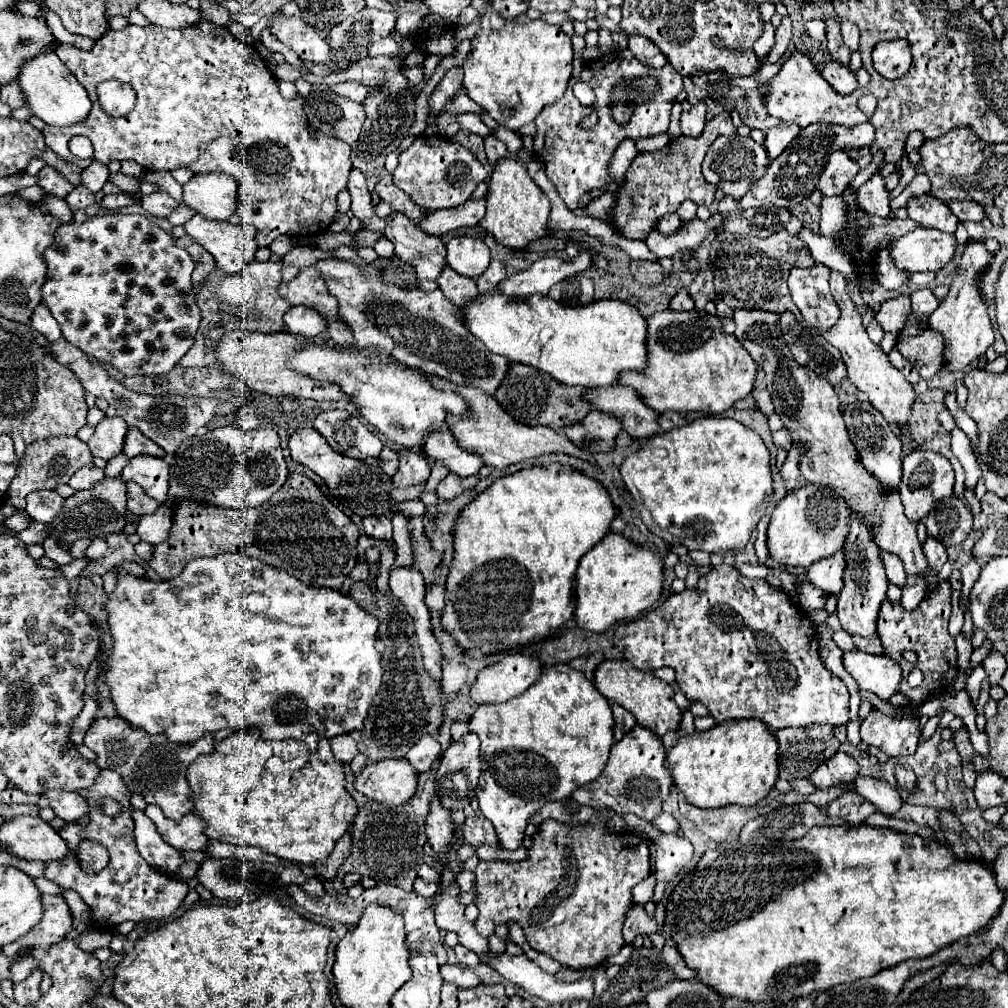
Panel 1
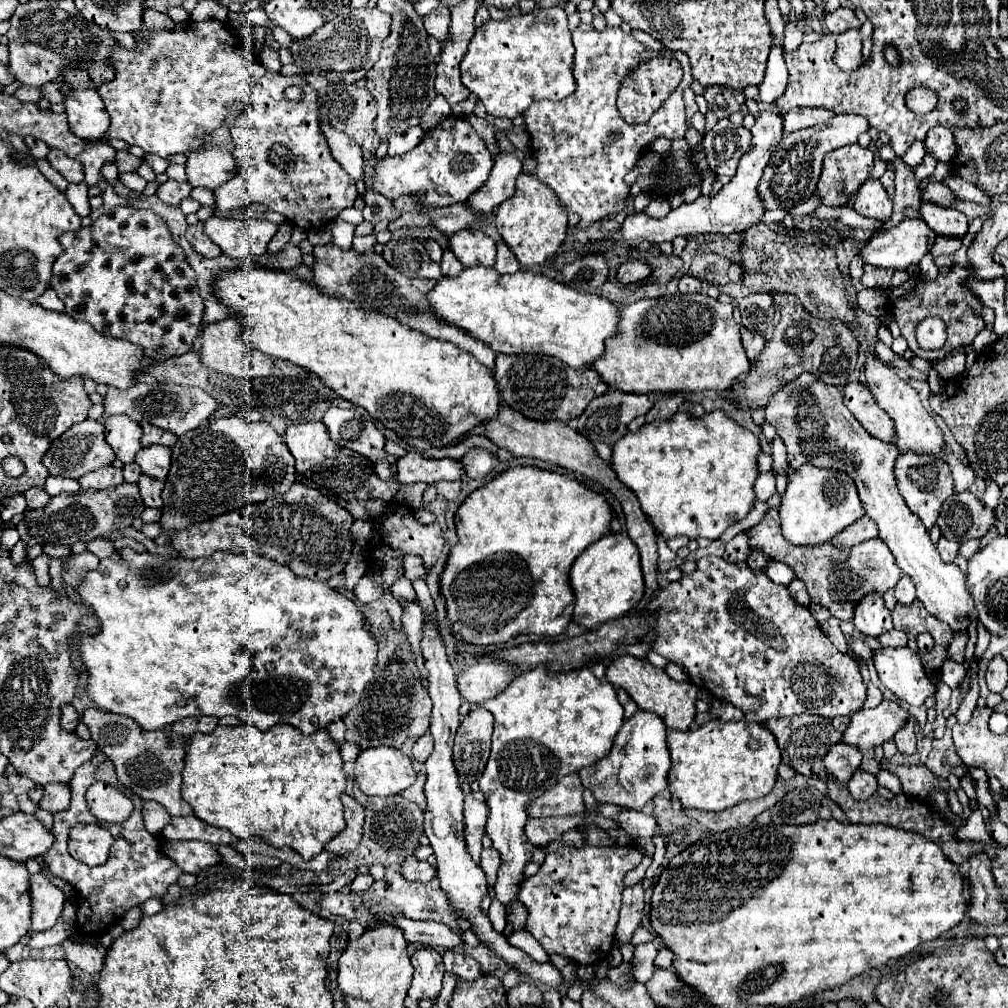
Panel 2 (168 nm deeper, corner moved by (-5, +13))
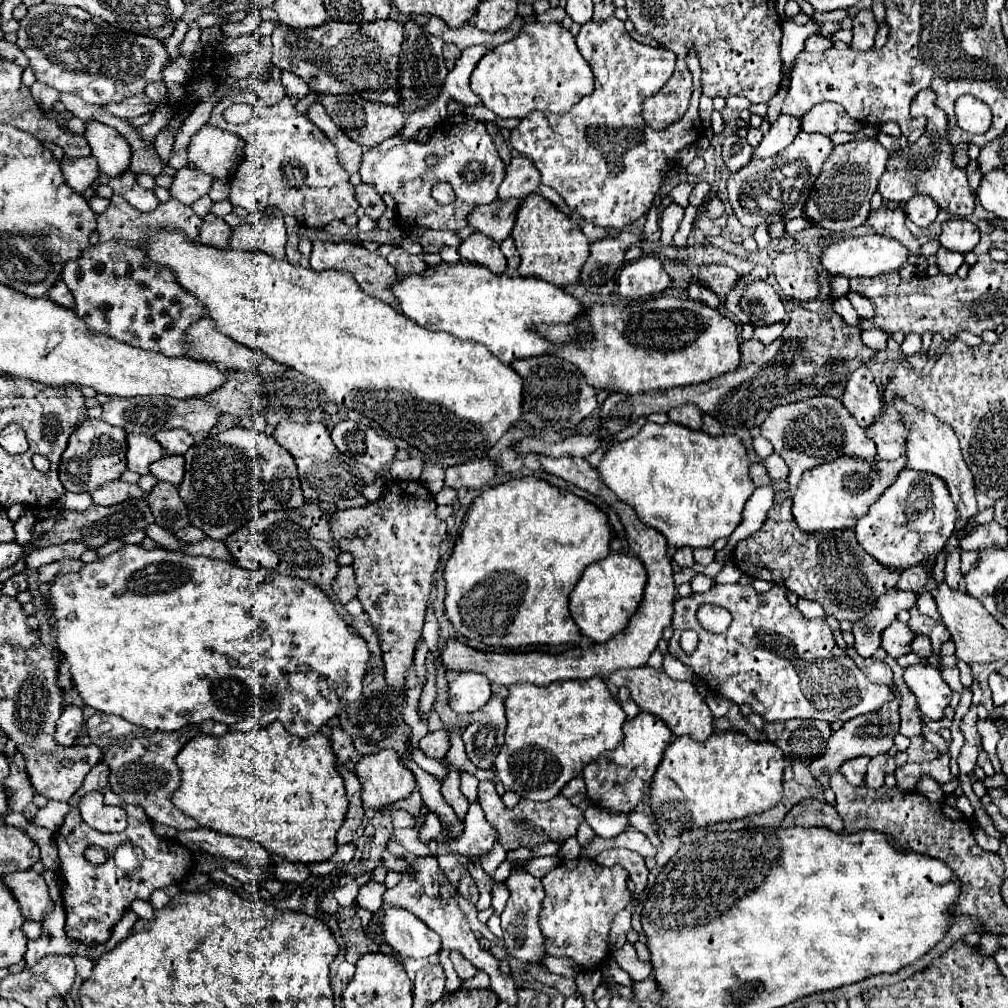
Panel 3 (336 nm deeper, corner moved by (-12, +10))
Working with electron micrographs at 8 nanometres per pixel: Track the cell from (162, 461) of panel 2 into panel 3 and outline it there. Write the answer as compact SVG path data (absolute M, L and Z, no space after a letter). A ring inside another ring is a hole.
M165 456L159 462L153 462L151 474L157 480L165 480L171 484L179 484L185 474L185 458L183 456Z

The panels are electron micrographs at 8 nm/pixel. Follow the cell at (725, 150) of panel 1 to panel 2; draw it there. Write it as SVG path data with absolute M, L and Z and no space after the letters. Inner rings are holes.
M728 117L720 119L702 139L710 169L718 177L734 177L742 155L752 149L752 133L736 127Z

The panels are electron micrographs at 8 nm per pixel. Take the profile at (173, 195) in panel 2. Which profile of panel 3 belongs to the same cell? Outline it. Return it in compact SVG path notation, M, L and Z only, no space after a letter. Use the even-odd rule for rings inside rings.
M181 168L175 174L173 186L171 186L171 194L173 198L177 198L183 204L193 204L195 200L203 198L209 194L213 184L213 176L197 172L197 170L189 170L189 168Z

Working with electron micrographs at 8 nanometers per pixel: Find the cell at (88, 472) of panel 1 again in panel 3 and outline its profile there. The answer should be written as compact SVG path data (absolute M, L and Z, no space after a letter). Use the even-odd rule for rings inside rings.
M117 480L117 482L109 482L109 484L101 486L91 496L93 496L95 504L113 506L113 504L121 504L121 502L131 500L131 498L143 498L145 492L137 484L127 484L123 480Z

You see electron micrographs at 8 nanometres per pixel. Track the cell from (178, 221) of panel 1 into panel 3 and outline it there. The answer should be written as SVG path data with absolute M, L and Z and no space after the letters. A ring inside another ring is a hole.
M205 196L205 198L201 198L201 200L197 200L197 202L191 204L193 212L195 212L199 218L205 218L205 216L211 212L211 206L213 206L213 200L211 200L209 196Z

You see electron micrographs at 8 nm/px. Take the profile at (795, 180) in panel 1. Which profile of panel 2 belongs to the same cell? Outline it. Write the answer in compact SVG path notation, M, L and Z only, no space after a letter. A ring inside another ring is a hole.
M838 113L824 123L784 135L782 141L778 143L778 147L774 149L770 163L766 165L766 171L758 185L758 193L762 195L766 209L780 209L780 207L792 209L792 207L804 203L808 197L812 197L816 193L816 183L820 179L824 155L842 145L856 143L858 135L868 133L868 131L870 131L870 123L862 115Z

